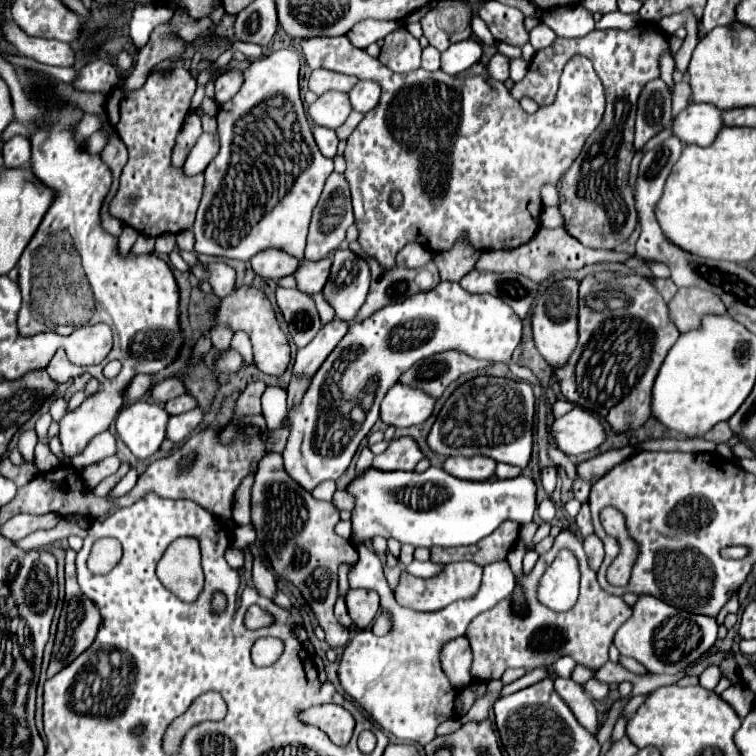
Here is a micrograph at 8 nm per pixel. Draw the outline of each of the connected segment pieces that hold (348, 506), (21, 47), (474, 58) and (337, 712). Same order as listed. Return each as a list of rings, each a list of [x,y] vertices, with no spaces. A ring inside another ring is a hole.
[[[335,492],[333,504],[335,504],[337,510],[353,510],[355,498],[353,498],[349,492]]]
[[[5,20],[1,24],[1,32],[3,38],[19,50],[19,54],[25,54],[37,62],[51,64],[51,66],[73,66],[73,50],[65,42],[31,38],[13,20]]]
[[[467,38],[467,40],[455,42],[441,54],[441,70],[455,76],[455,74],[467,70],[469,66],[473,66],[475,62],[479,62],[481,52],[483,52],[483,48],[477,38]]]
[[[323,704],[323,706],[309,708],[309,710],[301,710],[297,714],[297,718],[303,724],[321,728],[331,738],[331,742],[337,746],[345,746],[355,728],[353,716],[337,704]]]

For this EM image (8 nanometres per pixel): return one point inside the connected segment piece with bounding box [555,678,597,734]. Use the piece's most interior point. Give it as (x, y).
(580, 702)

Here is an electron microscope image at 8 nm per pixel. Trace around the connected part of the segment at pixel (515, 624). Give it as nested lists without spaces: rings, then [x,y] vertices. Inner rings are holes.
[[[571,528],[561,530],[555,546],[537,560],[537,564],[529,574],[521,574],[517,582],[523,588],[523,596],[527,602],[525,614],[519,614],[511,608],[513,604],[513,594],[511,594],[491,610],[477,614],[467,626],[465,636],[469,638],[469,644],[473,650],[473,664],[471,664],[473,680],[489,682],[489,680],[501,678],[507,668],[525,668],[529,672],[537,666],[551,666],[561,658],[561,652],[565,656],[571,656],[575,662],[595,670],[599,670],[609,660],[607,650],[613,642],[613,636],[619,630],[619,626],[625,620],[629,620],[633,612],[619,596],[611,596],[605,590],[601,590],[601,586],[597,584],[597,574],[587,564],[583,544],[577,540]],[[563,548],[571,550],[579,562],[581,590],[579,590],[579,600],[571,610],[553,612],[543,604],[539,604],[535,588],[537,588],[537,580],[541,578],[541,572],[545,572],[545,568],[553,562],[553,558],[557,556],[557,550],[563,550]]]

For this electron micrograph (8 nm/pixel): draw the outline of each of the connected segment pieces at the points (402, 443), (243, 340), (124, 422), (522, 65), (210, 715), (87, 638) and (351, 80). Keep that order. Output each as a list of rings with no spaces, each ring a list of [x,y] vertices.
[[[397,438],[389,444],[389,448],[373,458],[371,468],[393,472],[393,470],[413,470],[417,462],[423,458],[419,446],[413,438]]]
[[[237,332],[237,334],[233,336],[231,348],[241,354],[243,364],[255,364],[255,360],[253,360],[253,350],[251,350],[251,342],[249,342],[249,338],[245,336],[245,332]]]
[[[139,400],[119,412],[115,428],[119,438],[137,458],[149,458],[165,440],[167,420],[169,414],[161,404]]]
[[[521,58],[511,60],[511,80],[519,82],[519,80],[525,78],[525,74],[527,74],[527,62],[521,60]]]
[[[205,692],[201,698],[197,698],[189,710],[179,716],[171,726],[169,732],[165,734],[165,752],[177,752],[177,744],[181,742],[181,736],[185,730],[189,730],[197,722],[205,720],[221,720],[225,716],[225,702],[219,698],[219,694]]]
[[[69,548],[67,556],[65,556],[65,602],[63,602],[63,610],[61,610],[61,618],[59,618],[59,626],[57,626],[51,662],[47,668],[47,678],[55,676],[59,670],[63,670],[67,664],[71,664],[81,652],[85,652],[93,644],[99,624],[101,624],[101,616],[97,612],[97,606],[85,594],[81,594],[81,588],[77,584],[75,552]]]
[[[313,70],[309,76],[309,90],[321,96],[323,92],[337,90],[337,92],[349,92],[357,84],[355,76],[345,76],[339,72],[329,72],[329,70]]]

